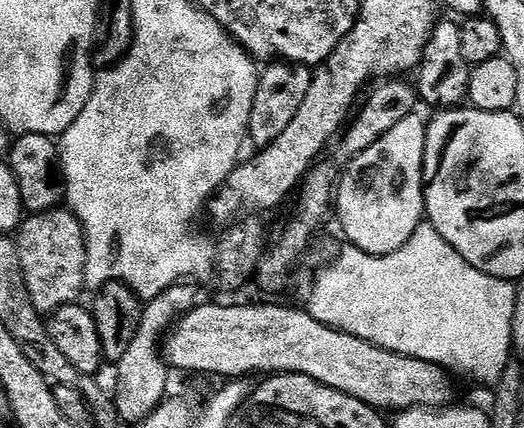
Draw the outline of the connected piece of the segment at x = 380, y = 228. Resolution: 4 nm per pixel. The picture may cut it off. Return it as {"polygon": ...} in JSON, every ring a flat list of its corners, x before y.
{"polygon":[[412,113,407,115,397,125,393,125,393,129,389,129,389,133,385,133,385,137,381,137,381,141,377,141,373,145,369,145,369,149,365,149,356,159,346,164,345,170,342,172,341,178,337,184,337,194,333,200,333,211,337,216,339,214,339,227,343,230,343,235,347,238,346,242,352,247,356,247,358,251,363,251,367,255,382,257,392,255,397,249,404,247,409,241,409,237,413,237,413,233,424,222,425,219,425,178,423,179,423,154,429,151,427,146,428,124,425,125,418,119,418,114]]}

